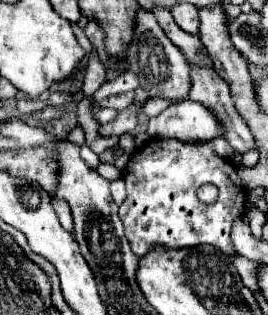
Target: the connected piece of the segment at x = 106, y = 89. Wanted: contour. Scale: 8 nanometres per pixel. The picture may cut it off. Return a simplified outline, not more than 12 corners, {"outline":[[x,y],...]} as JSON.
{"outline":[[123,73],[105,82],[92,99],[100,103],[110,95],[134,91],[139,80]]}

